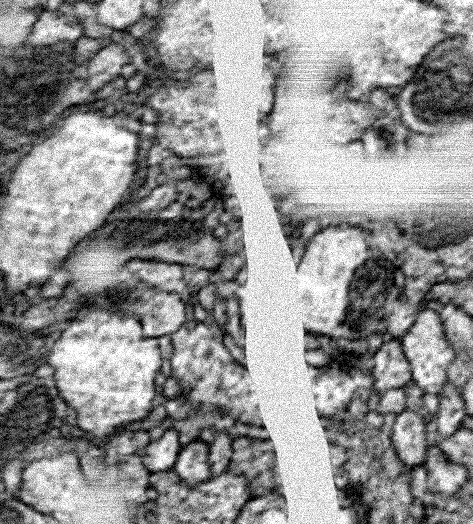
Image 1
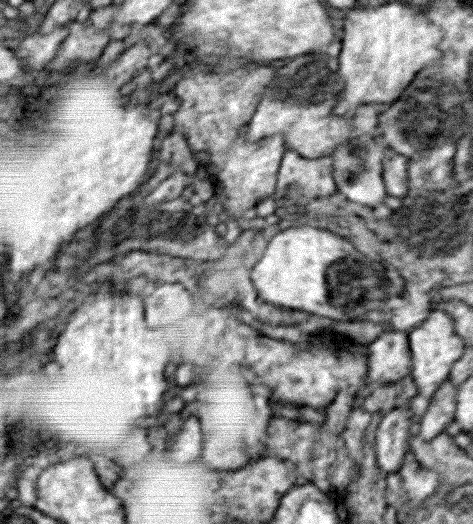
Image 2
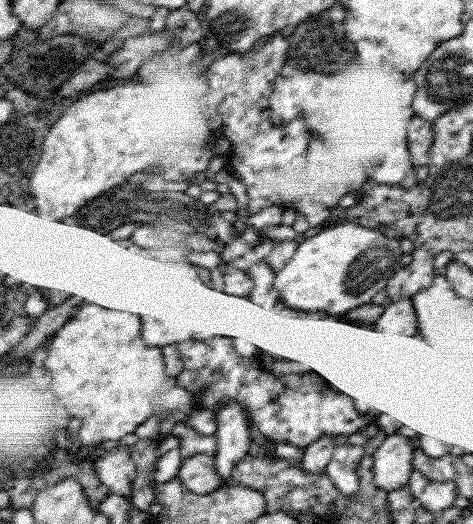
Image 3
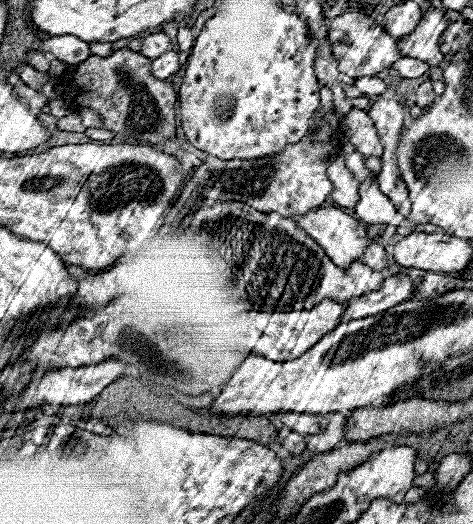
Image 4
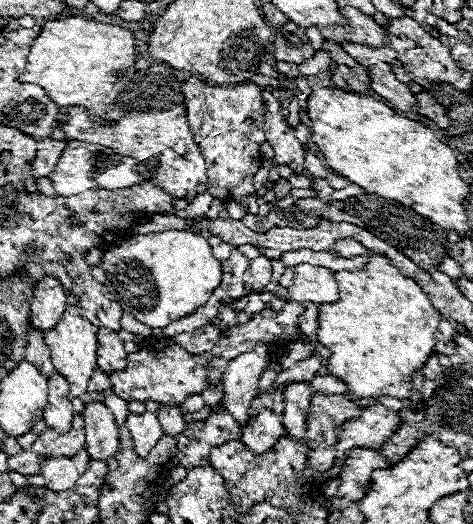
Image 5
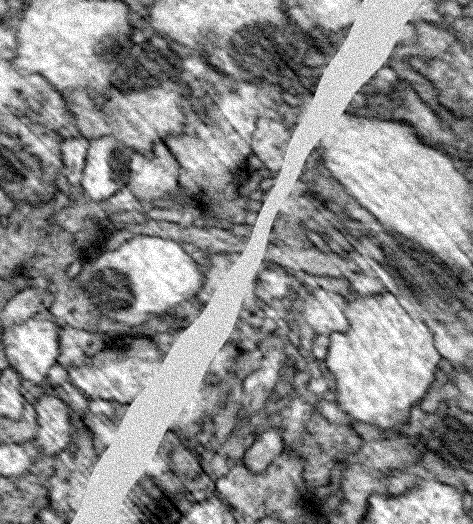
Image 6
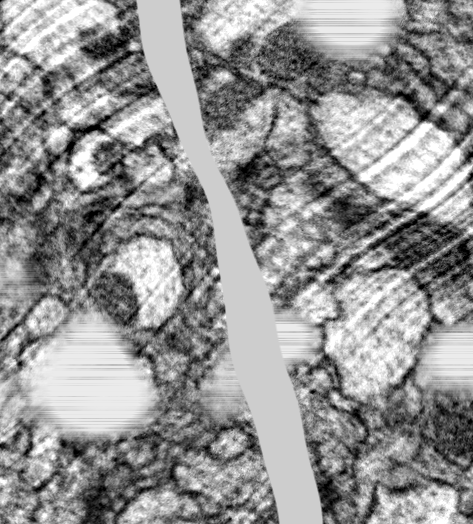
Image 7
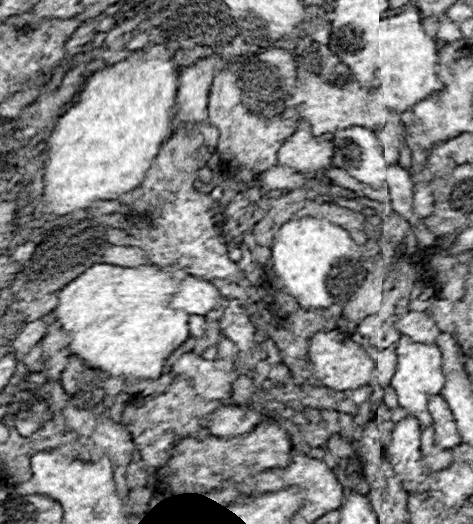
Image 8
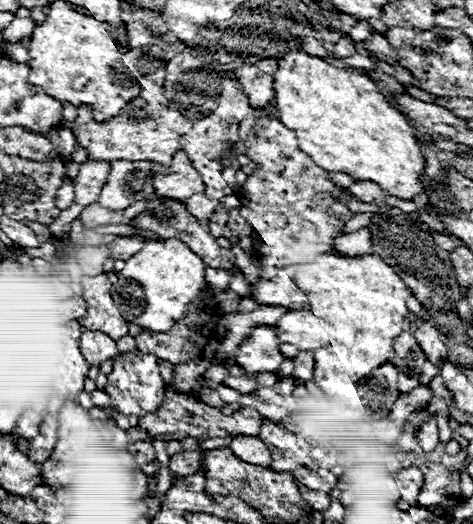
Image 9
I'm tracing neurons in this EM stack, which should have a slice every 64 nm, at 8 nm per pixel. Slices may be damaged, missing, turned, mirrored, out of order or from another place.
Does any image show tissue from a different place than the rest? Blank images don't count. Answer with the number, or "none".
4

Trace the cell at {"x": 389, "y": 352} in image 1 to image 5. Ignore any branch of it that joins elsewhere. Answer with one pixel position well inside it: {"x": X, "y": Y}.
{"x": 110, "y": 347}

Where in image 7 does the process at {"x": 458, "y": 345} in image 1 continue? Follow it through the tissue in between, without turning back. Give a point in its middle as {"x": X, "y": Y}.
{"x": 50, "y": 313}

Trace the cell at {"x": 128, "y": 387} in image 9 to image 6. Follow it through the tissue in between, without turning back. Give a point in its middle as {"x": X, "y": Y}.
{"x": 130, "y": 372}

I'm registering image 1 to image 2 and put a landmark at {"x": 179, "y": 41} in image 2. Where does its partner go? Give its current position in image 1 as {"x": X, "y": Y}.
{"x": 148, "y": 55}

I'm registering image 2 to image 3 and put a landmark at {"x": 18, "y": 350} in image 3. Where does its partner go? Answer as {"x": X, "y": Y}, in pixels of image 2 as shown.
{"x": 30, "y": 338}

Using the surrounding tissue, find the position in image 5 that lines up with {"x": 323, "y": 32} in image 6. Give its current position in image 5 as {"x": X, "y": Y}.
{"x": 298, "y": 28}

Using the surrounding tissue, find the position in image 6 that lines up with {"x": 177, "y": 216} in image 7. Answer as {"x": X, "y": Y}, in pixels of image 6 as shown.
{"x": 186, "y": 216}

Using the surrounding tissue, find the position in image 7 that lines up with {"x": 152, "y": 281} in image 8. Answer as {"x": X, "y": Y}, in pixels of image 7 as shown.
{"x": 350, "y": 286}

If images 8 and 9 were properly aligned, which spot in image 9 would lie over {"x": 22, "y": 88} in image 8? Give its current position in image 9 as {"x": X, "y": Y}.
{"x": 443, "y": 92}

